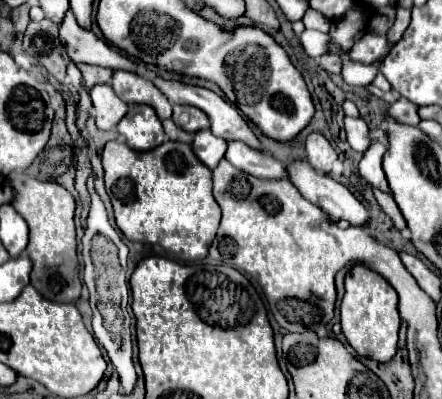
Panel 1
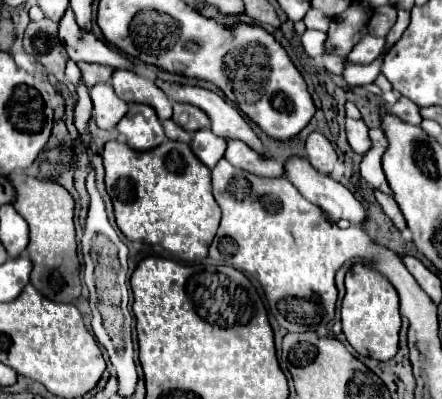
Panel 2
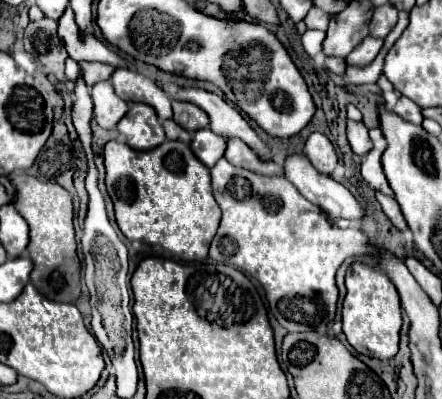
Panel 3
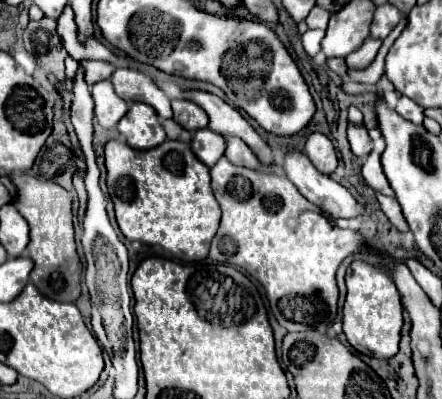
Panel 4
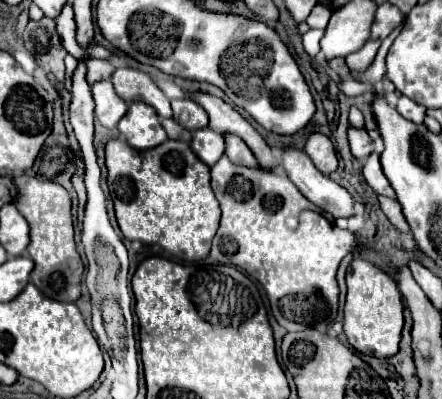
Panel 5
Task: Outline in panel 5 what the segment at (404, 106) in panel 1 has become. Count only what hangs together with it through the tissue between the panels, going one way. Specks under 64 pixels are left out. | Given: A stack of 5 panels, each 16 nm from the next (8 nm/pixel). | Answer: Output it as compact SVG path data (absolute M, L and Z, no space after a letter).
M400 96L400 100L398 100L398 104L396 104L396 110L406 118L406 120L410 120L410 122L414 122L414 124L422 124L422 120L424 120L424 112L426 112L426 108L424 106L420 106L420 104L416 104L414 100L410 100L410 98L406 98L406 96Z

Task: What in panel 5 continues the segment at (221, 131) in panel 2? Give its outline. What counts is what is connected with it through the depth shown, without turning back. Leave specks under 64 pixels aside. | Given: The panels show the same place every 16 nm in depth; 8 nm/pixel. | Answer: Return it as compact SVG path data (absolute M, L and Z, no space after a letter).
M190 92L186 98L200 104L208 116L210 116L210 128L220 134L236 134L240 136L248 148L254 152L254 156L264 164L264 168L278 166L278 160L274 158L270 146L264 142L264 138L250 126L246 118L242 118L230 104L226 104L222 98L206 94L206 92Z

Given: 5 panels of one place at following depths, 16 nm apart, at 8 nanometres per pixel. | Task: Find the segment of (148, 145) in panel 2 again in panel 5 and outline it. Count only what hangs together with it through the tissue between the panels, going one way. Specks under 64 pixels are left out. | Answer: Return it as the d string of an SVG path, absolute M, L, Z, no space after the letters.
M132 102L124 118L118 122L120 134L126 136L126 142L136 150L150 150L168 140L156 110L142 102Z

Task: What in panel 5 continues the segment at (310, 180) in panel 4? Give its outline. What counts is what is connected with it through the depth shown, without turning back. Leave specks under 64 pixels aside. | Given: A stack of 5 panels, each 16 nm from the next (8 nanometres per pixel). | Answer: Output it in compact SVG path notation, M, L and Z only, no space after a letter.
M286 150L282 156L282 168L286 176L296 184L296 188L324 212L332 214L334 218L356 216L356 200L352 194L344 186L336 184L330 176L318 172L302 150Z

